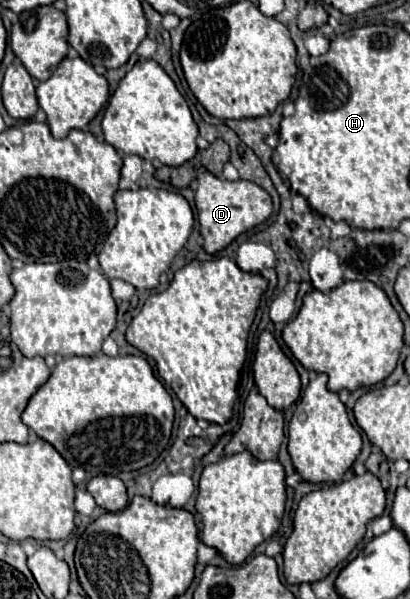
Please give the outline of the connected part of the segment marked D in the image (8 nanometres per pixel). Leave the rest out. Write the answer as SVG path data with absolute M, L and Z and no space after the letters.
M199 167L199 171L197 171L195 207L197 207L199 225L201 225L201 235L205 239L203 247L207 253L219 253L237 235L267 221L273 211L271 195L263 187L259 187L257 183L245 181L245 179L227 181L227 179L221 179L221 177L209 173L205 167Z

